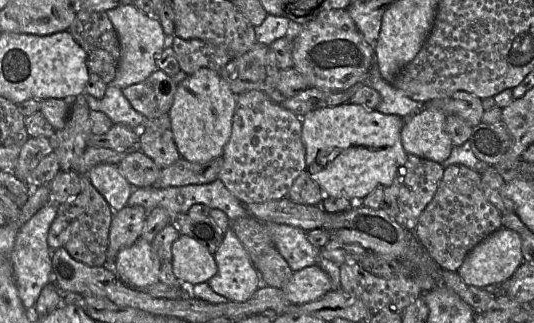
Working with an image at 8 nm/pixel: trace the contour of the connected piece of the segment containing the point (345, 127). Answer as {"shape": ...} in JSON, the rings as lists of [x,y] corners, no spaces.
{"shape":[[[345,103],[309,112],[301,120],[302,141],[306,150],[305,170],[319,185],[325,196],[345,197],[357,203],[375,188],[392,185],[398,167],[407,159],[408,154],[401,141],[401,130],[406,121],[401,116],[383,114],[376,109]]]}

